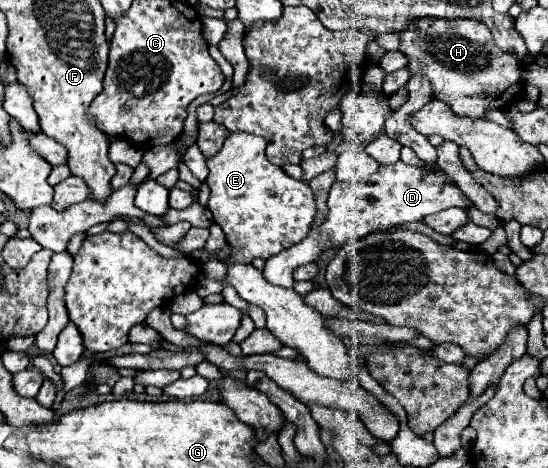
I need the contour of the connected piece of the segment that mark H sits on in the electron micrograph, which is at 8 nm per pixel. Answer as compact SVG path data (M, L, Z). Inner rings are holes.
M457 18L457 20L417 20L413 28L407 28L399 34L401 50L409 56L409 72L423 74L433 84L433 94L437 100L447 102L455 114L469 116L469 118L487 118L489 110L507 110L509 104L521 94L521 70L523 62L517 58L513 50L501 50L495 46L495 40L485 28L483 22L471 18Z

